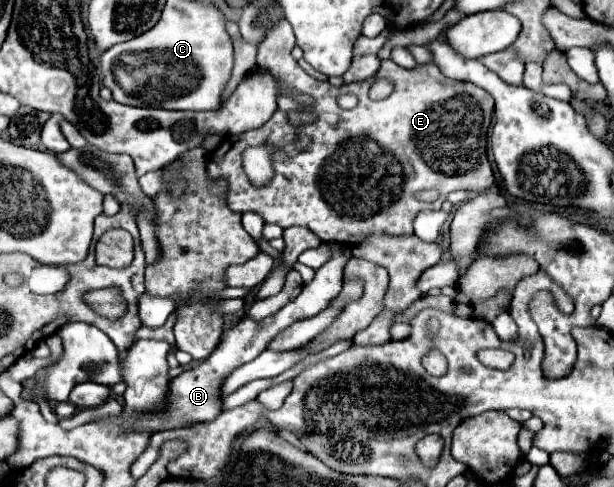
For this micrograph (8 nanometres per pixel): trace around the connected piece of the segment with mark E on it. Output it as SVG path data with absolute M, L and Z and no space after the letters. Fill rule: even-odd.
M280 18L258 44L258 66L266 68L280 84L278 110L260 128L242 132L238 136L224 136L218 150L214 150L208 158L208 176L214 180L228 180L230 210L238 214L256 212L262 216L264 224L278 224L282 228L304 226L312 230L322 242L358 246L360 242L364 242L364 238L368 238L368 234L408 236L412 234L412 222L416 214L422 210L438 210L450 192L484 192L494 184L494 174L486 156L486 132L494 110L494 98L486 90L474 86L472 82L468 84L444 78L444 74L440 74L434 64L422 64L406 70L392 60L382 60L382 66L374 74L374 78L390 78L394 80L396 88L386 100L374 102L368 98L368 88L372 80L332 86L330 82L320 82L308 76L291 54L295 45L292 26L286 18ZM344 92L352 92L358 96L356 108L342 110L334 104L336 96ZM298 94L310 96L314 100L312 110L316 110L318 114L318 120L314 124L302 128L294 128L286 120L286 114L290 110L296 110L298 106ZM258 144L274 146L272 168L276 170L276 178L272 178L268 186L252 186L248 178L244 178L244 166L240 166L240 152L244 152L248 146ZM430 188L436 188L440 192L440 198L436 202L422 202L416 198L416 192Z

